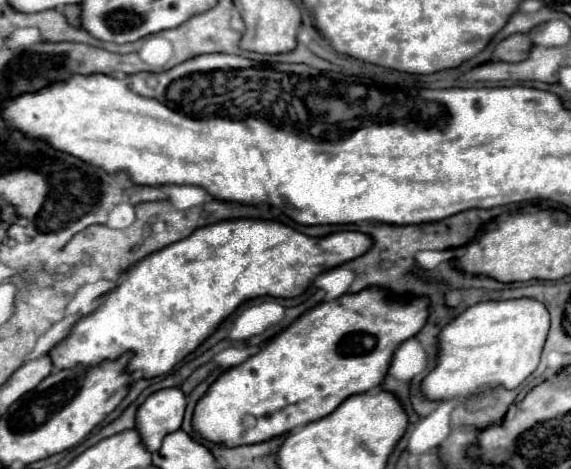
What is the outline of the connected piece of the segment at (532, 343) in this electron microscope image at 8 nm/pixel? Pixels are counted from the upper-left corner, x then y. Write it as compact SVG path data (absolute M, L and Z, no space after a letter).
M529 297L507 299L507 301L481 301L471 305L441 329L439 333L441 353L437 359L437 367L423 379L423 395L431 401L447 401L469 395L475 389L489 383L503 385L505 389L519 387L537 369L549 327L551 327L551 315L547 313L547 307L541 301Z

